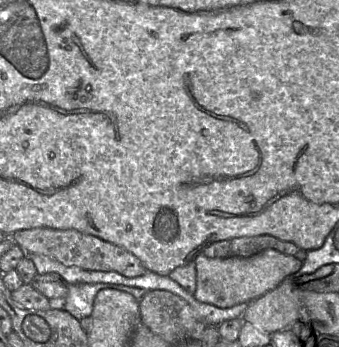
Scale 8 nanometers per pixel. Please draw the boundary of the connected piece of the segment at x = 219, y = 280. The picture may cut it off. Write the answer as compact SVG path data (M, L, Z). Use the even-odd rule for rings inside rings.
M265 249L251 257L208 258L200 253L193 261L196 266L194 298L220 308L230 308L261 297L276 288L286 277L296 273L303 263L275 249Z

